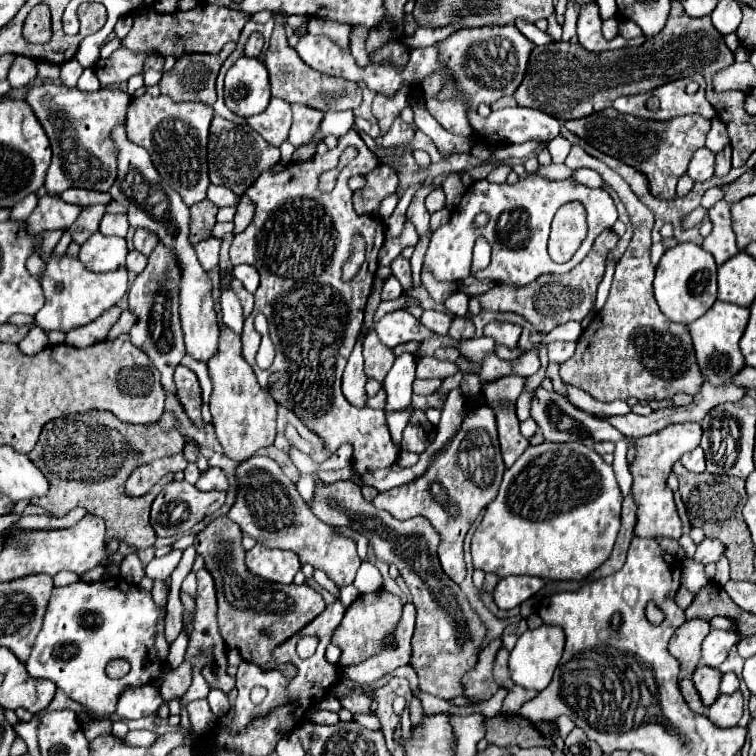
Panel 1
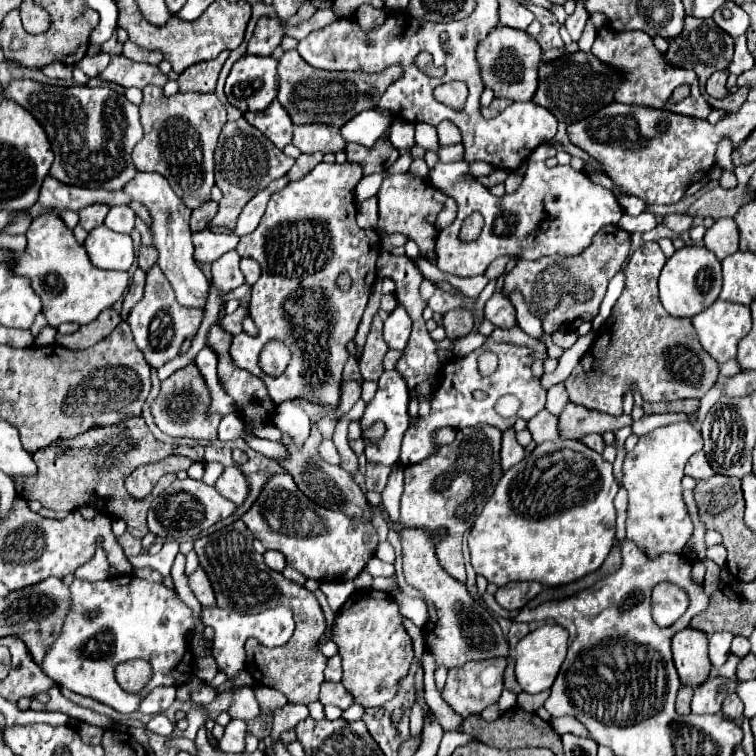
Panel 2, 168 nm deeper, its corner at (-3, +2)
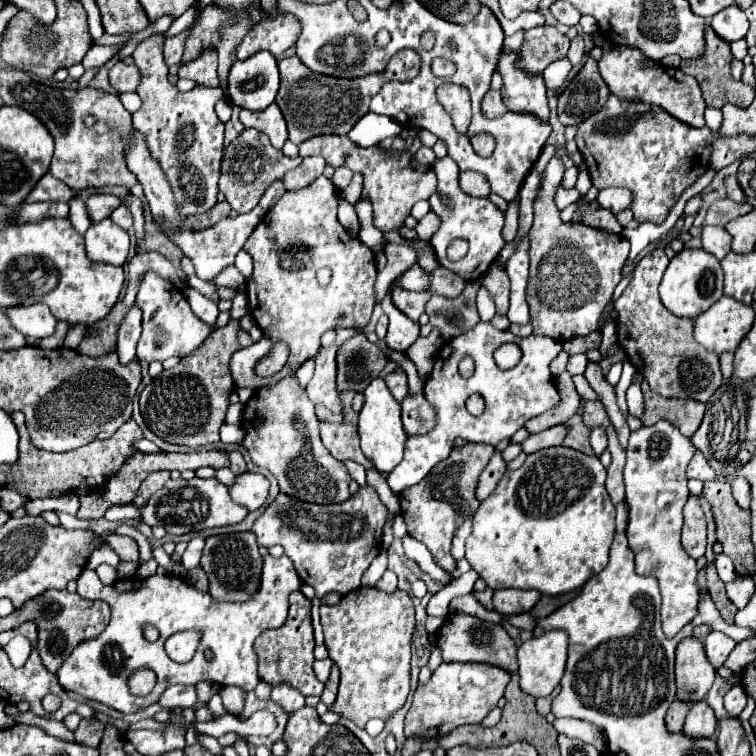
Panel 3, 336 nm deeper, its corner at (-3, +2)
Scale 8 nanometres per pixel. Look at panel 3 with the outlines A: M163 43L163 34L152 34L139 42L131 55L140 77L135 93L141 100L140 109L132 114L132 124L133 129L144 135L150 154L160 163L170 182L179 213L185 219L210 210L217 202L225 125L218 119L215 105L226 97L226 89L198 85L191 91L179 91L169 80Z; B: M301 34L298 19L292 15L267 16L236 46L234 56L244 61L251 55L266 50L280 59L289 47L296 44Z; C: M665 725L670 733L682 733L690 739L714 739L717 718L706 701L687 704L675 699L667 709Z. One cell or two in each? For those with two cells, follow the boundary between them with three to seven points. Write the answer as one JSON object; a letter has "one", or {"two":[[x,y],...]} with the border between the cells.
{"A":"one","B":"one","C":{"two":[[691,704],[686,713],[681,732]]}}

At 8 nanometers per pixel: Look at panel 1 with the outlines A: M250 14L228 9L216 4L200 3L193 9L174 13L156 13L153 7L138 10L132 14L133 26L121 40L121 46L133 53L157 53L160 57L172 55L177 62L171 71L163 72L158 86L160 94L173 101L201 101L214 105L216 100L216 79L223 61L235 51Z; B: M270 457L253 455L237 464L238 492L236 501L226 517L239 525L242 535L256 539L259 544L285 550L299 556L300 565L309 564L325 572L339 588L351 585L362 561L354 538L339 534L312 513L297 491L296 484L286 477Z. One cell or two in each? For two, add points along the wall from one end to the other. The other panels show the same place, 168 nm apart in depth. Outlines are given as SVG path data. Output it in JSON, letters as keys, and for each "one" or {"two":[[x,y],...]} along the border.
{"A":{"two":[[235,42],[228,42],[216,53],[187,53],[177,60]]},"B":"one"}

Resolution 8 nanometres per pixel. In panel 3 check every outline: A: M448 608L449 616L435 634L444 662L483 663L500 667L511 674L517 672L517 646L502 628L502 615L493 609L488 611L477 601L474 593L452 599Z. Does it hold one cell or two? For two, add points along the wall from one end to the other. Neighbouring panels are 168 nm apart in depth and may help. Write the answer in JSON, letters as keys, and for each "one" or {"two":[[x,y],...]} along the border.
{"A":{"two":[[449,614],[462,612],[501,624]]}}

